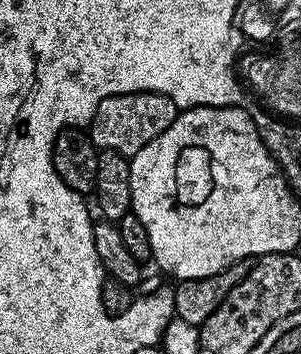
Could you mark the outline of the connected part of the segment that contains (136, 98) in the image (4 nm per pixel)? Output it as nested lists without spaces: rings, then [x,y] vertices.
[[[112,93],[109,99],[101,99],[95,114],[89,118],[89,136],[96,149],[112,149],[130,159],[137,151],[141,151],[141,147],[145,147],[145,143],[157,139],[157,135],[161,135],[161,131],[165,131],[165,127],[169,127],[169,123],[173,123],[175,117],[177,107],[175,102],[167,98],[166,93]]]

